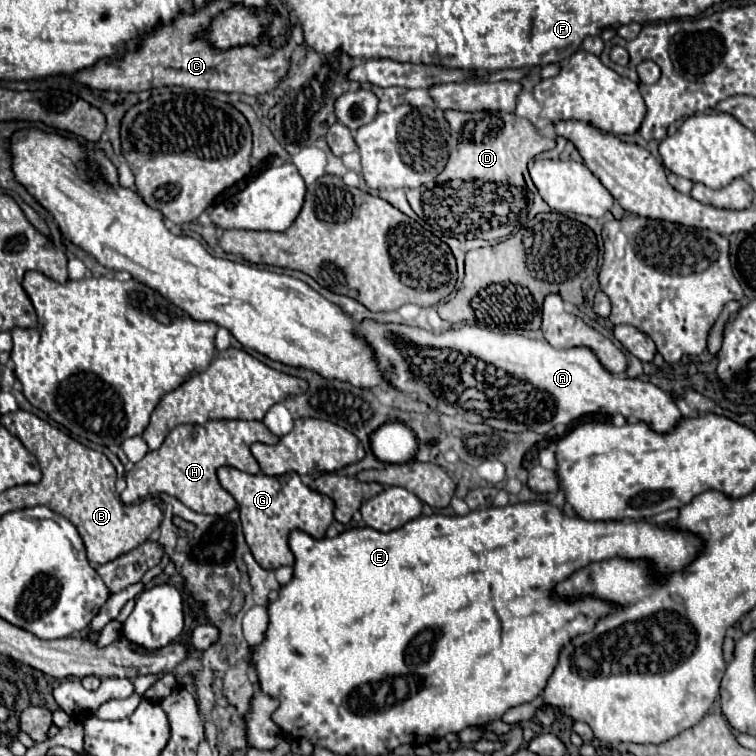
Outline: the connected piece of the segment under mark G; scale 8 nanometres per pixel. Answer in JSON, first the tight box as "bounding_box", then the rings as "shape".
{"bounding_box":[218,467,334,569],"shape":[[[234,467],[218,469],[220,485],[238,501],[240,519],[246,543],[254,559],[264,569],[278,569],[282,565],[292,565],[292,551],[288,547],[288,535],[294,529],[300,529],[314,539],[322,539],[326,529],[334,521],[334,501],[318,491],[308,489],[298,473],[286,473],[280,477],[268,477],[264,473],[250,475]]]}

